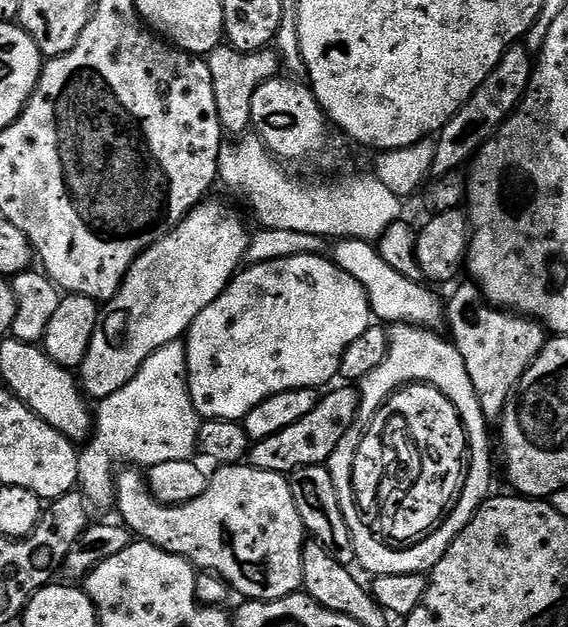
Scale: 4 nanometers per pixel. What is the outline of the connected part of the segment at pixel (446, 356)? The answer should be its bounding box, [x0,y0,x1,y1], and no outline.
[328,325,491,577]

